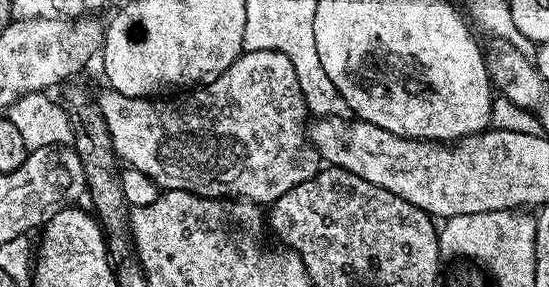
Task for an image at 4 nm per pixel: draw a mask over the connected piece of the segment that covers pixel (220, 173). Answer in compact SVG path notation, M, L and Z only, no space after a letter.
M244 50L213 82L203 83L185 98L153 96L135 98L104 88L98 94L112 147L125 167L145 173L161 191L185 190L200 198L230 198L271 204L290 188L310 180L321 169L322 159L306 133L308 106L294 72L294 64L277 50Z

